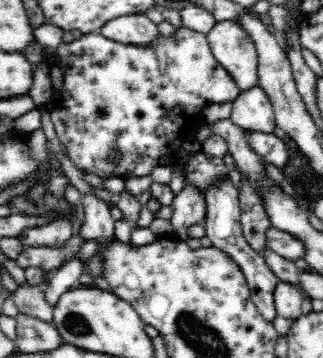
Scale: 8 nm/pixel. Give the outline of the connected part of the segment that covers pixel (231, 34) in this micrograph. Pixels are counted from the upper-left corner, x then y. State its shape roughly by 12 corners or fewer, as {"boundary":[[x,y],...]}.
{"boundary":[[216,22],[206,37],[240,91],[258,86],[259,58],[241,24]]}

